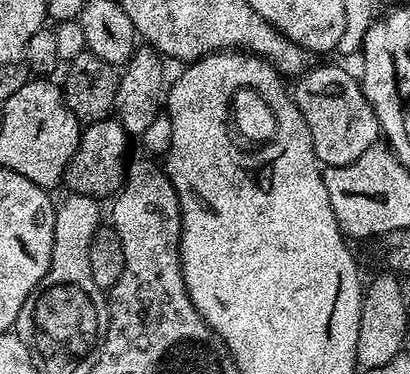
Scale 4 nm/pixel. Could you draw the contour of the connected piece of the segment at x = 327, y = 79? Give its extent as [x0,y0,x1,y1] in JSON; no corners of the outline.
[294,65,381,167]

